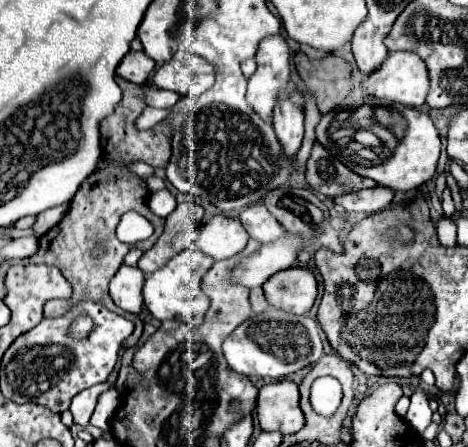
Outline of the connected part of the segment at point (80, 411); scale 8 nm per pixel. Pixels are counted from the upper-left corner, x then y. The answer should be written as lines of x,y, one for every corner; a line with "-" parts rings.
103,382
103,384
97,384
97,386
91,386
89,390
83,390
81,394
77,394
77,398
71,400
71,414
75,418
75,424
81,424
81,426
87,426
89,424
89,418
97,406
97,400
99,396
109,390
109,384

